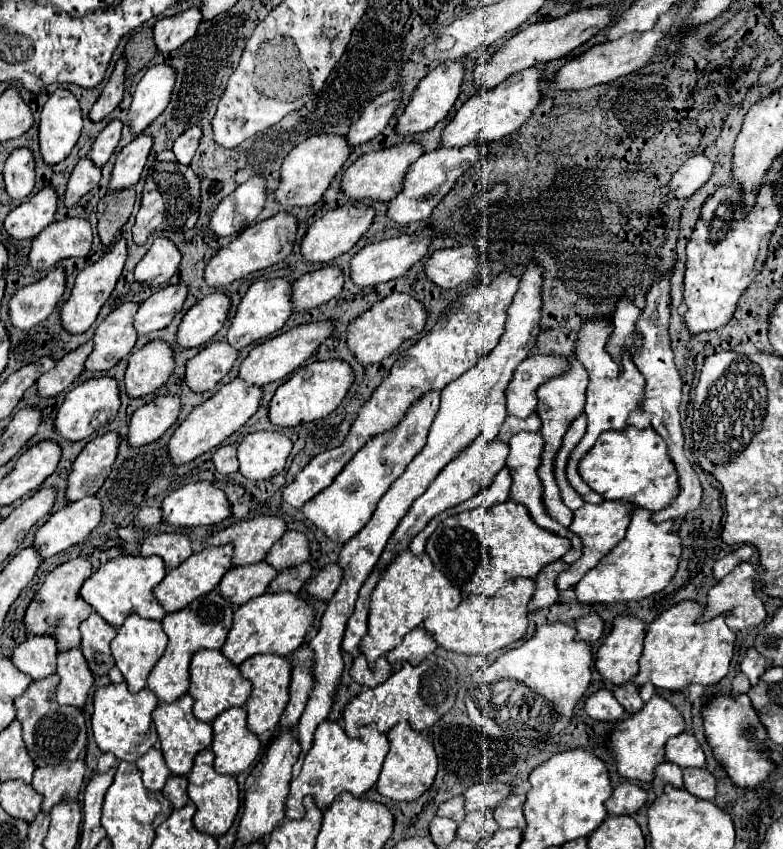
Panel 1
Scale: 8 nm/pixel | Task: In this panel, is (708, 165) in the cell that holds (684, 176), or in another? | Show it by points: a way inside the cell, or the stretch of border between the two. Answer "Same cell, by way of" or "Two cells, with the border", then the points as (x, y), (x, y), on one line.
Same cell, by way of (695, 171)

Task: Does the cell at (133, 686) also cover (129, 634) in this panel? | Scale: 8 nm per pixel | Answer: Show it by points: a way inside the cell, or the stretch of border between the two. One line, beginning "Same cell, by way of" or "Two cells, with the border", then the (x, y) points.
Same cell, by way of (134, 674)

